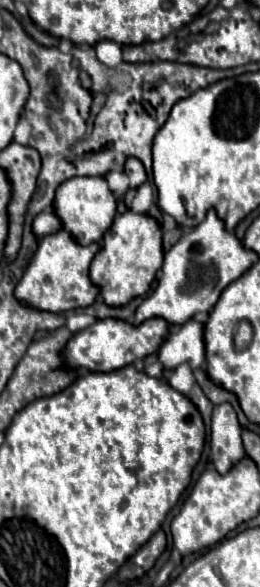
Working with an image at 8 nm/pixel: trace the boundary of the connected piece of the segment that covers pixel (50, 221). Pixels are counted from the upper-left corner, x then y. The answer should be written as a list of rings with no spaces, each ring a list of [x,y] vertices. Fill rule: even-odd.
[[[49,208],[49,210],[43,210],[35,220],[33,220],[33,234],[37,236],[37,238],[41,238],[41,236],[45,236],[45,234],[53,234],[53,232],[57,232],[57,230],[61,230],[61,222],[59,222],[59,218],[55,216],[55,212]]]

